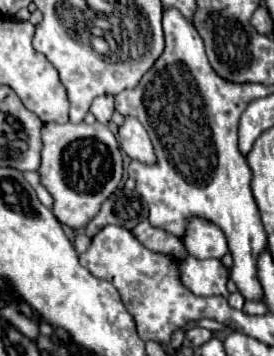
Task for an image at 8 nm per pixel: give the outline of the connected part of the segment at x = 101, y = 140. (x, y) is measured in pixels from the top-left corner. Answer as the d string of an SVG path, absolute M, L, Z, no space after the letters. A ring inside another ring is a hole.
M45 124L43 126L43 150L41 150L41 184L53 196L55 218L71 230L85 228L99 212L103 200L113 194L123 176L123 156L113 132L95 124Z

